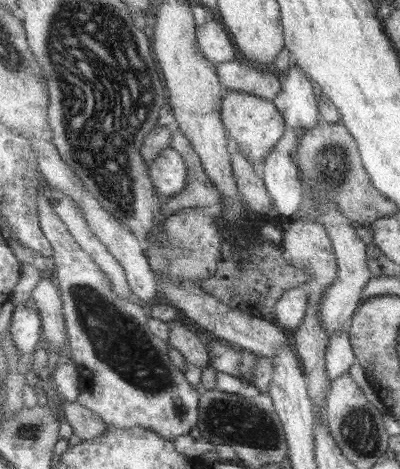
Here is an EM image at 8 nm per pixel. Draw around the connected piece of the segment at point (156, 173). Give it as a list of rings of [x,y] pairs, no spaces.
[[[167,148],[149,168],[151,168],[151,178],[155,182],[155,188],[163,198],[175,200],[175,196],[187,190],[189,168],[187,168],[187,160],[179,150]]]

